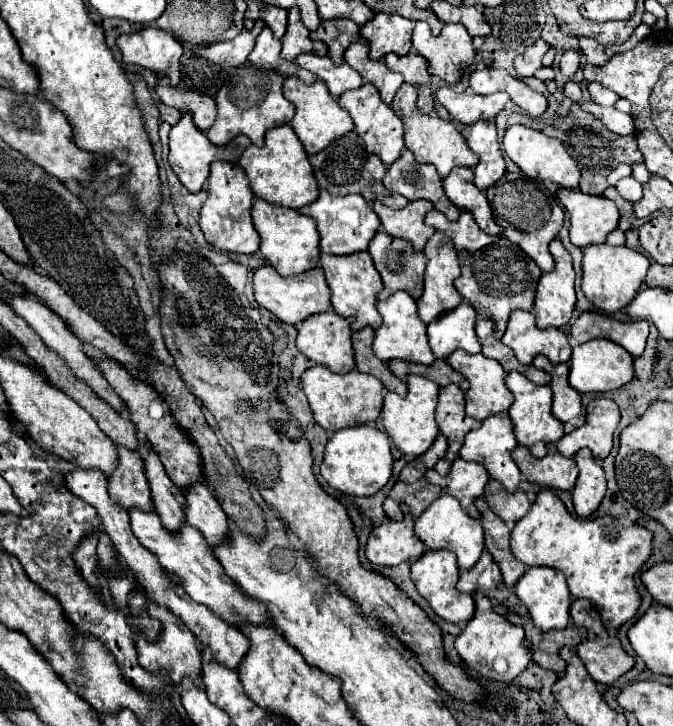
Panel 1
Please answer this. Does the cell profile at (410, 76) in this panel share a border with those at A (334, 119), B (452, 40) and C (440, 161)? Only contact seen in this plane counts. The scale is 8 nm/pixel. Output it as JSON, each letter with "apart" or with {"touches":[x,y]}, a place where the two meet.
{"A":"apart","B":{"touches":[425,59]},"C":{"touches":[410,84]}}

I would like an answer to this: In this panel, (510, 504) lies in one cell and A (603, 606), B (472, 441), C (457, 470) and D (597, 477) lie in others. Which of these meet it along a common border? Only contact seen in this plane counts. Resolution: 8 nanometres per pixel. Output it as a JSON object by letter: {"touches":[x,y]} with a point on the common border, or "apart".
{"A":{"touches":[525,514]},"B":{"touches":[504,485]},"C":{"touches":[485,486]},"D":"apart"}

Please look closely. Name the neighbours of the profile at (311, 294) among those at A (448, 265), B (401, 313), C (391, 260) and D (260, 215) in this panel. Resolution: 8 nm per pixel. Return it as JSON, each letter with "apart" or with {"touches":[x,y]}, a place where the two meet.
{"A":"apart","B":"apart","C":"apart","D":{"touches":[290,275]}}

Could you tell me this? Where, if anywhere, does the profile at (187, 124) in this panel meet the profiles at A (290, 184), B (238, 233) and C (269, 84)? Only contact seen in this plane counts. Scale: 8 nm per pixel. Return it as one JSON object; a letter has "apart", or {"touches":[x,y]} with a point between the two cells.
{"A":{"touches":[242,152]},"B":{"touches":[211,164]},"C":{"touches":[227,142]}}

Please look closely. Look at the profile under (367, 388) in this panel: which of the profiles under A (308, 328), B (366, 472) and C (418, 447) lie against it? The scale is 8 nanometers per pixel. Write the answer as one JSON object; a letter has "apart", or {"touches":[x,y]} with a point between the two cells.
{"A":{"touches":[332,370]},"B":{"touches":[354,426]},"C":{"touches":[382,405]}}

